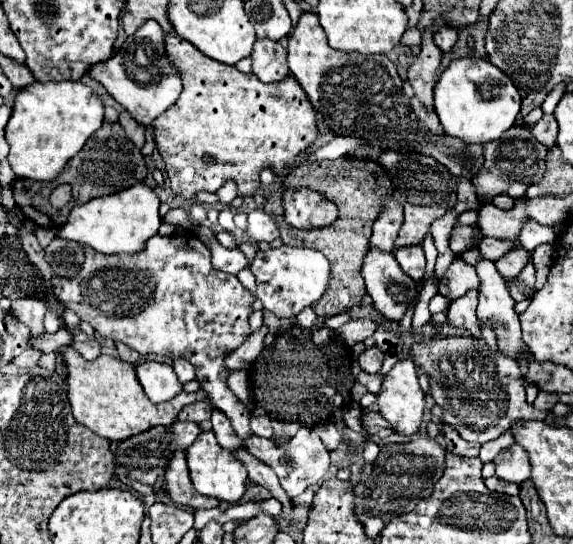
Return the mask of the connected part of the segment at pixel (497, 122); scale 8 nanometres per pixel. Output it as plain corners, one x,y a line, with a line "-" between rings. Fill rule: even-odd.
461,57
441,73
435,85
435,113
449,137
465,143
489,143
515,125
521,109
521,95
513,81
487,59

